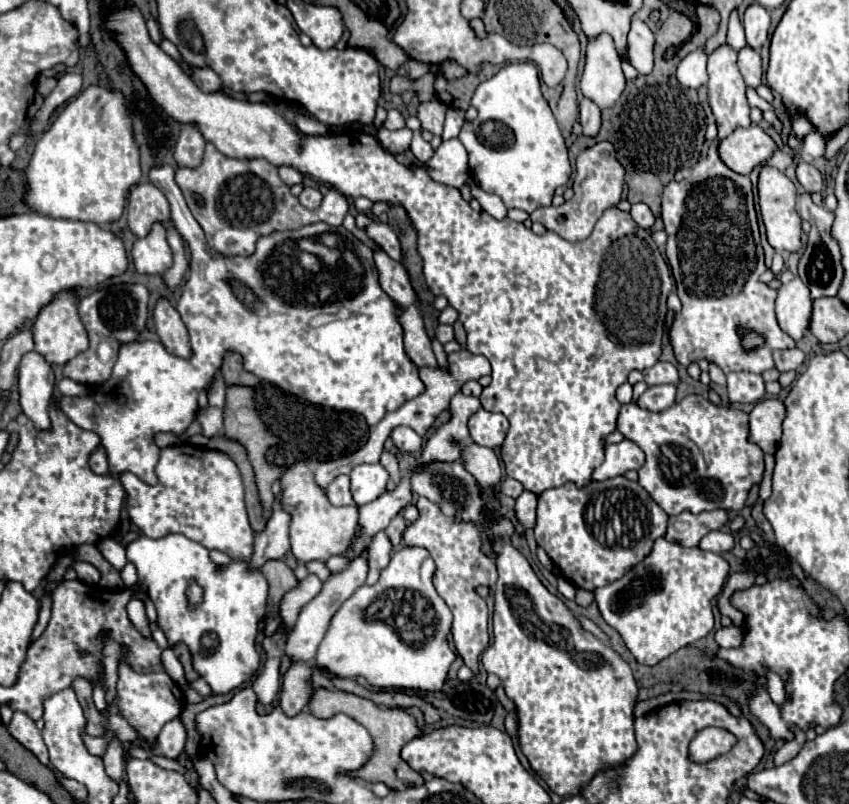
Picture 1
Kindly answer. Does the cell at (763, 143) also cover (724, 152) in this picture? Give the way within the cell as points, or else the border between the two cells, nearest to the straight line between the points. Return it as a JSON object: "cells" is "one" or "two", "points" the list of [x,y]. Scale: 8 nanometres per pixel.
{"cells":"one","points":[[751,141]]}

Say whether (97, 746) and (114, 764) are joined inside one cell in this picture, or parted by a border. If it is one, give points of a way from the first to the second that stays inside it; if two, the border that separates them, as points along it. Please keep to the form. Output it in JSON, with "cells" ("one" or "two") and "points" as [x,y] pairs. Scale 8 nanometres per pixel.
{"cells":"two","points":[[102,758],[105,755],[105,752],[107,752],[107,748],[109,747],[110,742],[113,738],[115,738]]}

